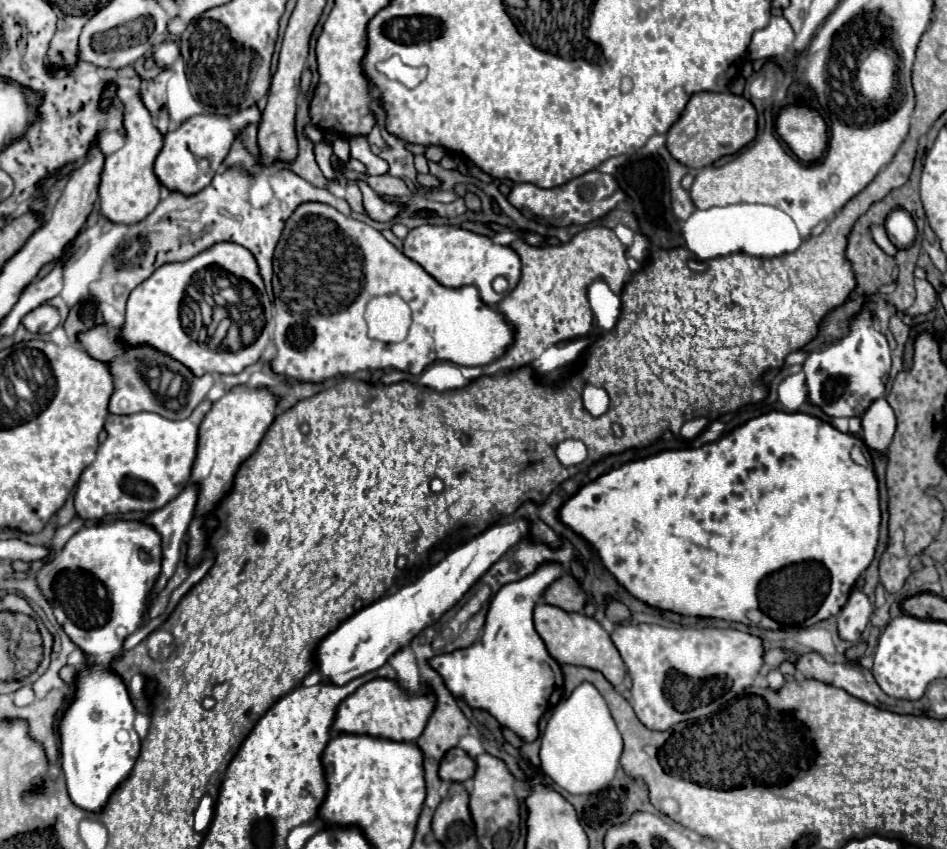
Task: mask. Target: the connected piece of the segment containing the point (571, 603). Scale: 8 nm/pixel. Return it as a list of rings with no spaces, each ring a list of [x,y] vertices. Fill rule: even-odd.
[[[566,575],[566,577],[560,577],[556,579],[546,591],[544,591],[544,601],[548,605],[554,605],[554,607],[560,607],[564,611],[582,611],[584,607],[584,593],[580,591],[578,583]]]

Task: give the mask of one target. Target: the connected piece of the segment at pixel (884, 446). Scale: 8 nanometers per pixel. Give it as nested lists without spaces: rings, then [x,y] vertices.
[[[884,397],[876,399],[862,415],[862,439],[878,455],[886,455],[896,429],[894,411]]]

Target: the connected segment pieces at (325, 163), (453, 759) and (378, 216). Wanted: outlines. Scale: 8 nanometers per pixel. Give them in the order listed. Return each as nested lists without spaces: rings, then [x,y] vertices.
[[[318,143],[314,145],[314,153],[316,153],[316,161],[324,173],[324,177],[328,181],[334,181],[336,179],[336,173],[334,173],[334,167],[330,167],[330,155],[332,155],[332,145],[330,143]]]
[[[454,747],[444,755],[438,775],[440,775],[442,781],[464,783],[474,775],[474,769],[476,769],[474,759],[470,759],[462,749]]]
[[[356,181],[356,183],[358,183],[358,187],[362,189],[362,195],[364,195],[364,207],[366,207],[368,215],[374,221],[390,221],[390,219],[394,219],[394,215],[398,213],[396,205],[386,205],[380,199],[380,195],[368,187],[366,181]]]

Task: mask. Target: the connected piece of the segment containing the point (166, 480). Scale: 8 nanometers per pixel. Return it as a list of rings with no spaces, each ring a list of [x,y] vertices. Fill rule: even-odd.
[[[204,399],[184,421],[170,421],[156,413],[108,415],[106,441],[98,447],[94,463],[82,471],[76,485],[74,505],[78,517],[100,521],[106,515],[130,511],[150,513],[176,499],[190,481],[198,425],[210,407],[212,401]]]

